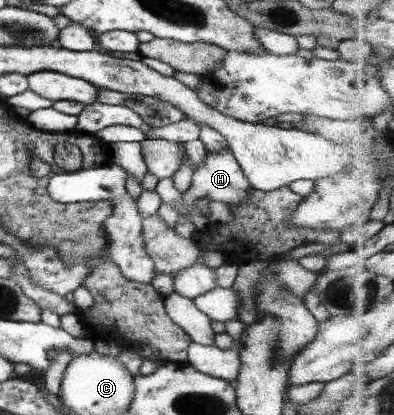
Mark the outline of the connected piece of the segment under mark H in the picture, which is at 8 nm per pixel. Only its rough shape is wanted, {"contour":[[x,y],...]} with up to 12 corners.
{"contour":[[230,149],[193,168],[182,203],[247,202],[248,180]]}

